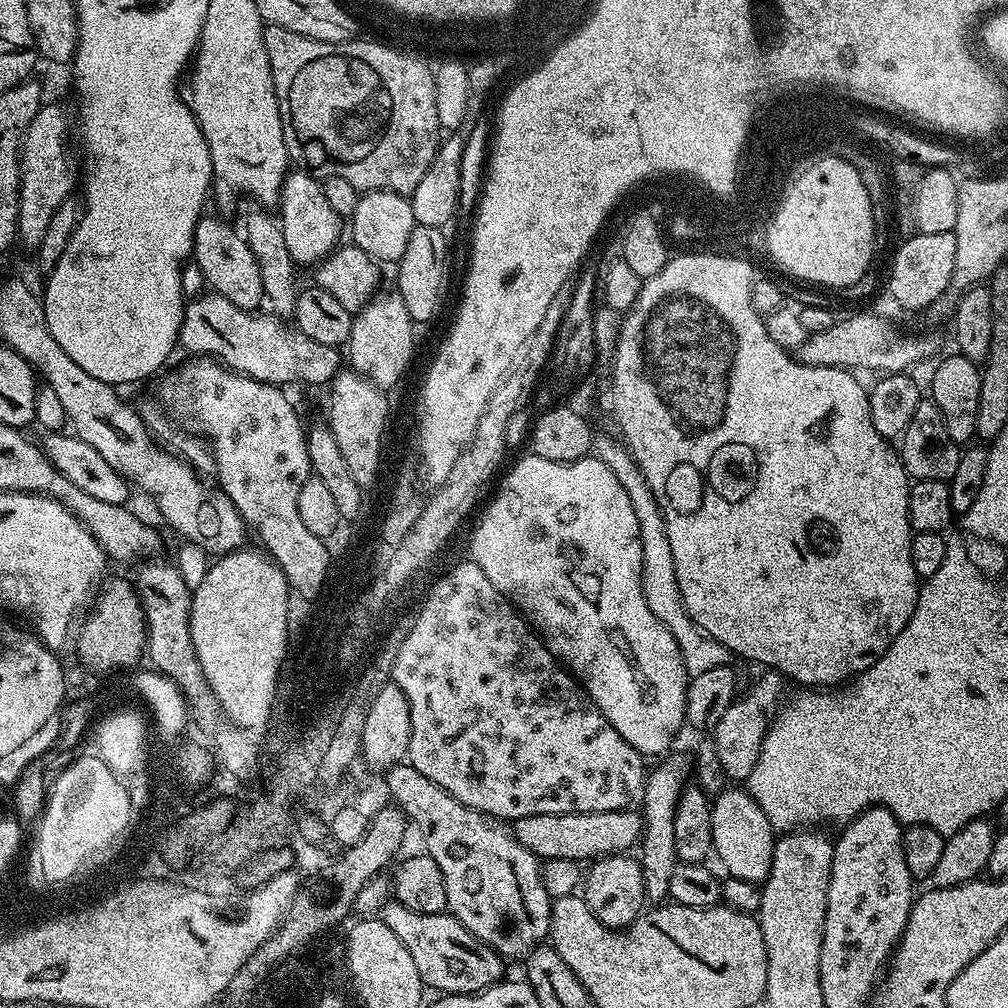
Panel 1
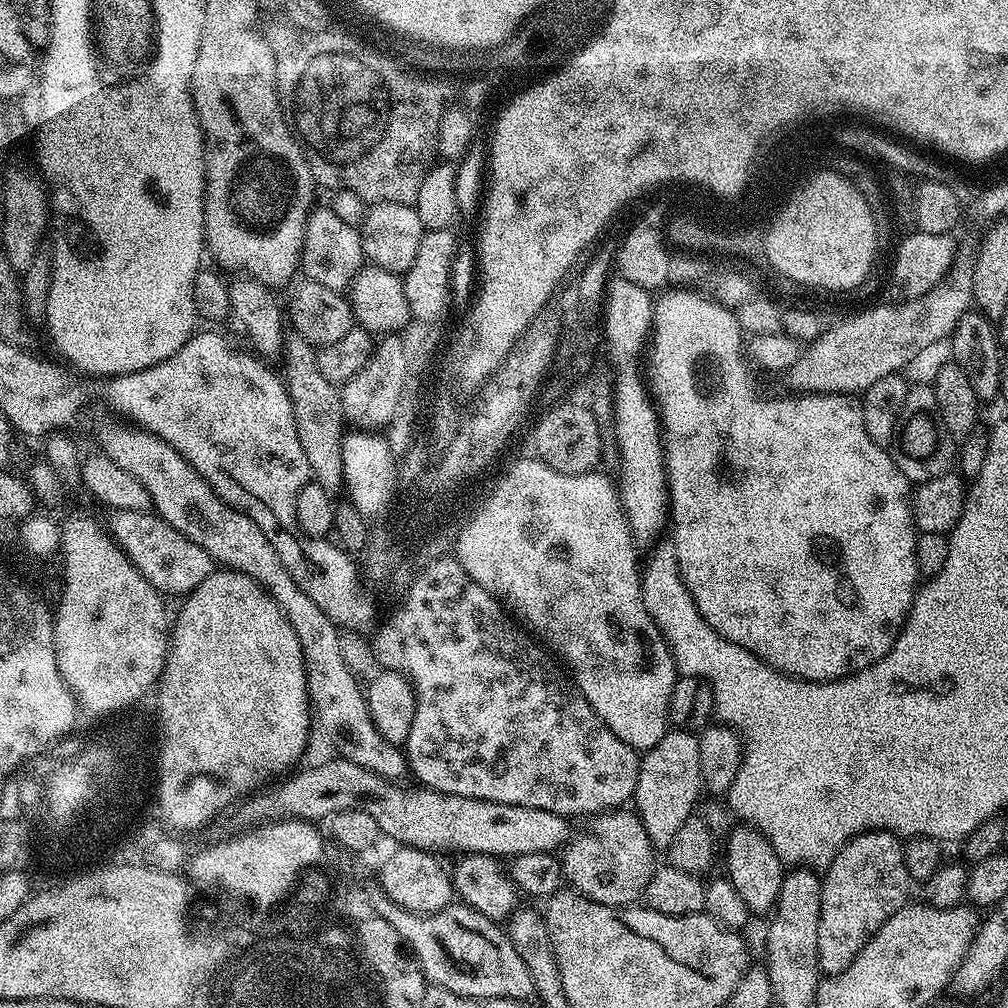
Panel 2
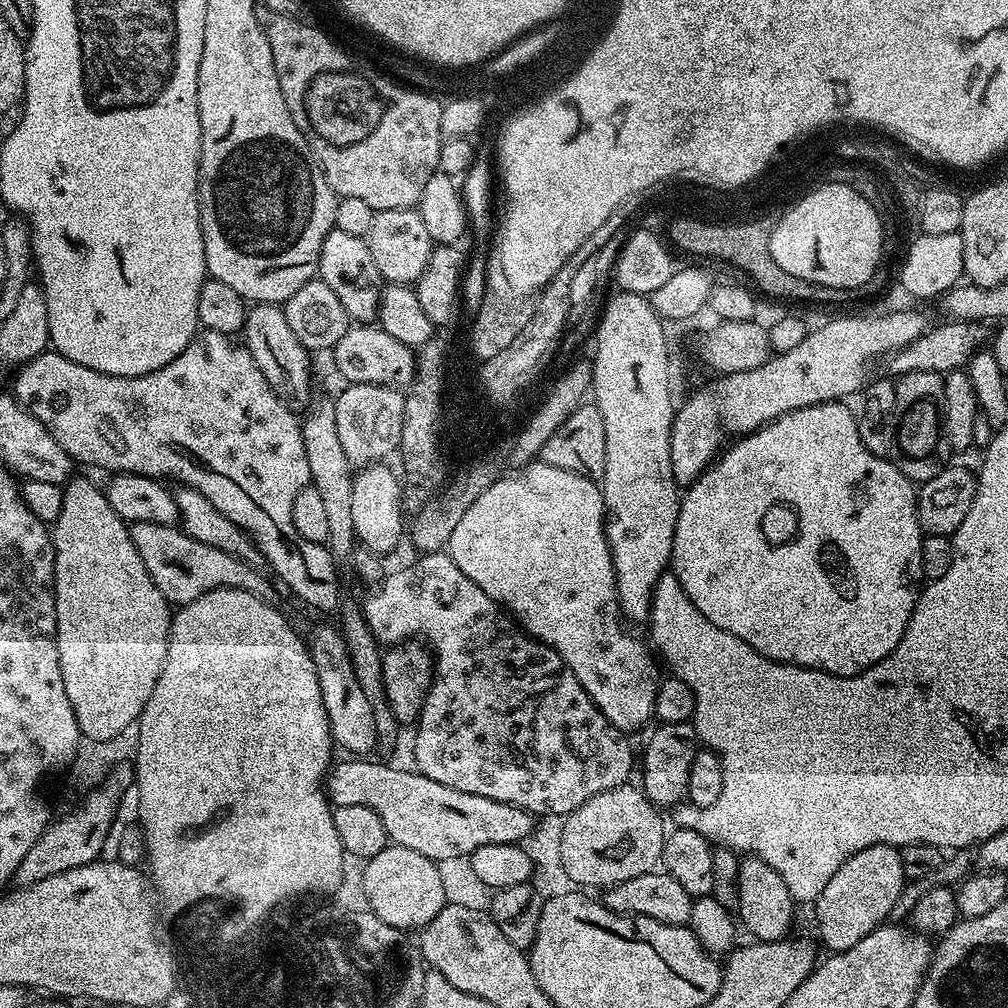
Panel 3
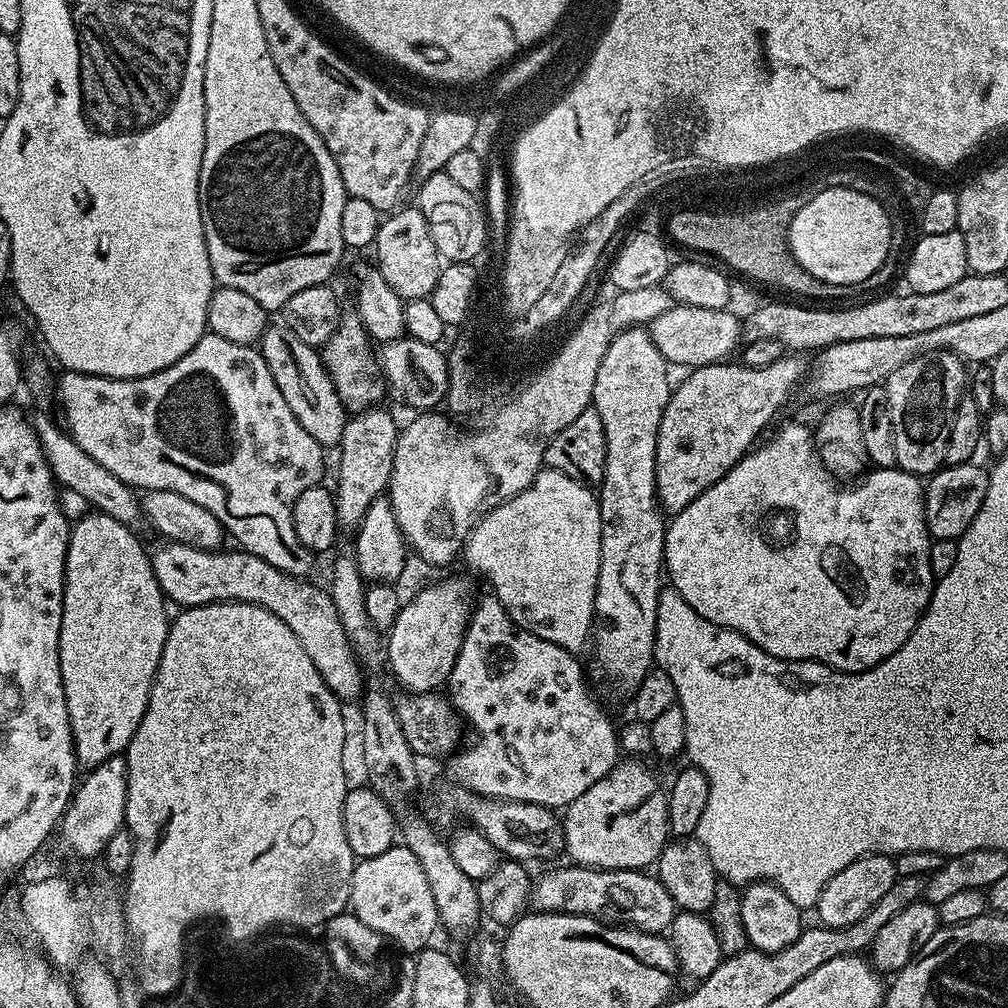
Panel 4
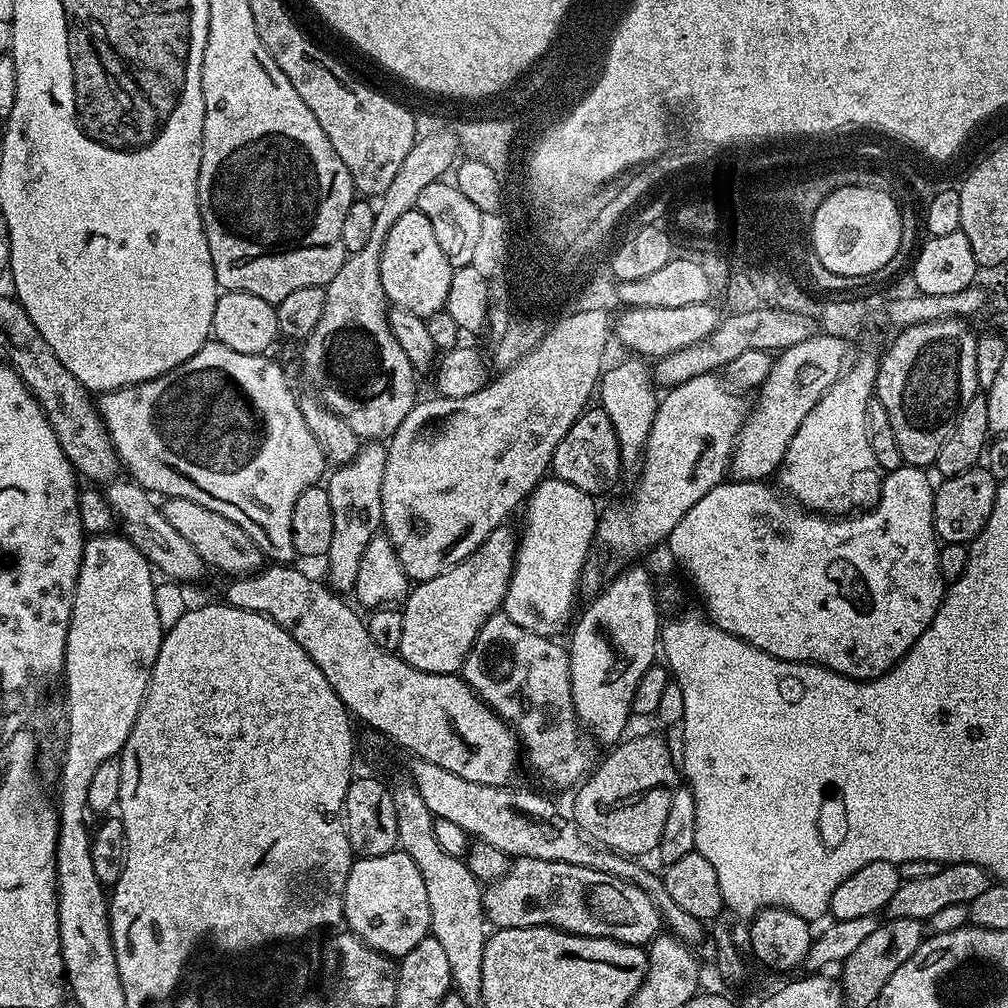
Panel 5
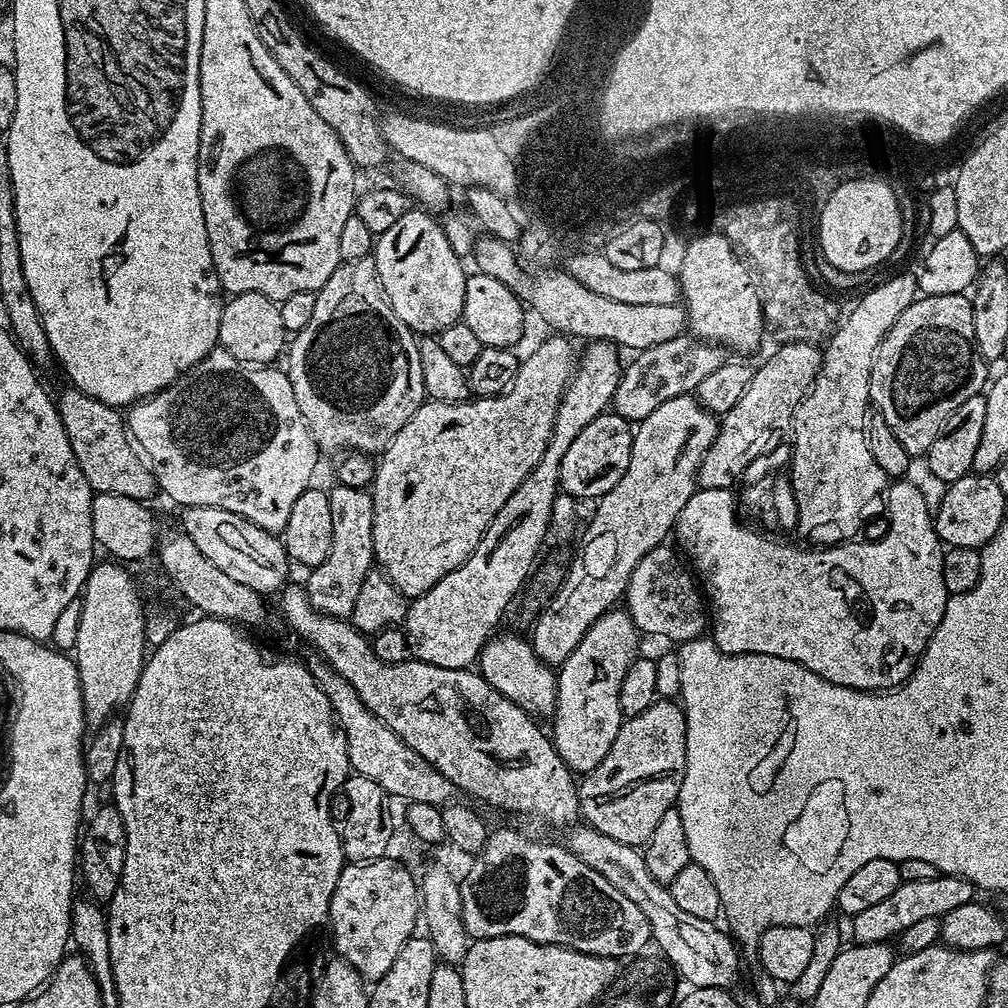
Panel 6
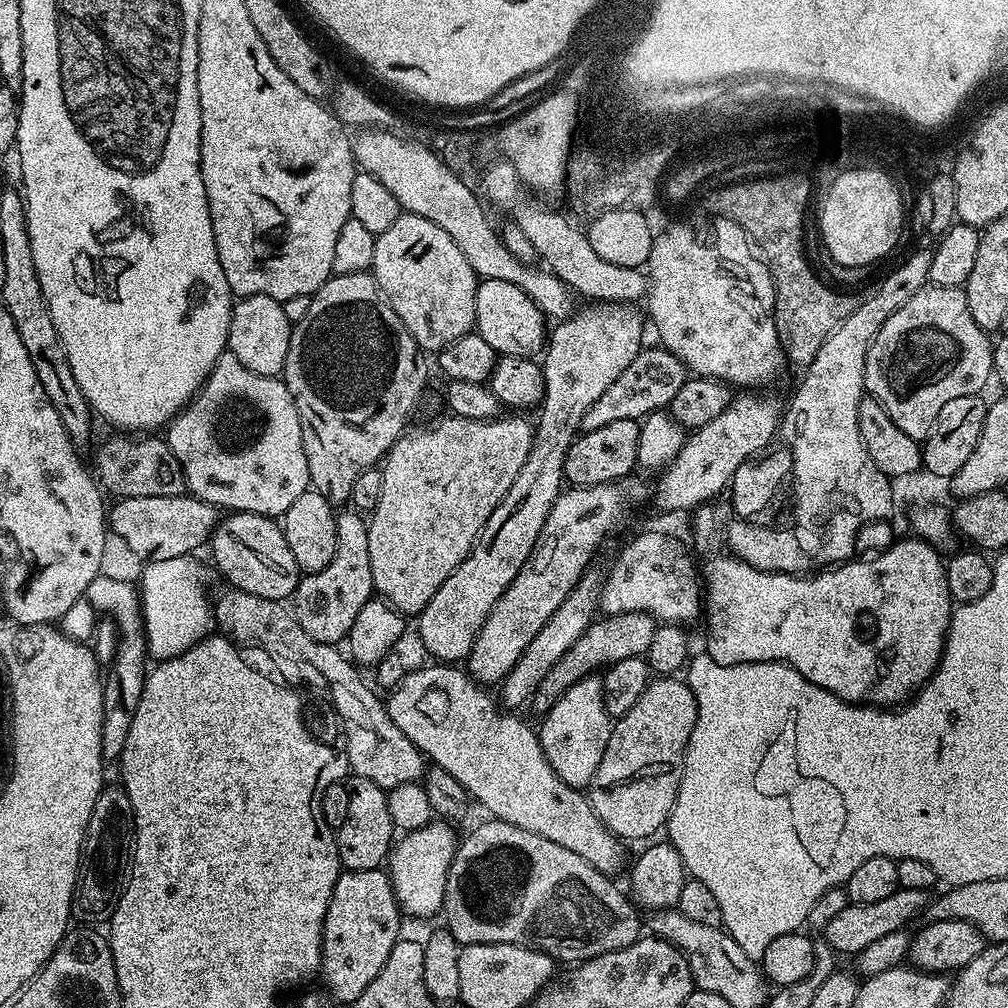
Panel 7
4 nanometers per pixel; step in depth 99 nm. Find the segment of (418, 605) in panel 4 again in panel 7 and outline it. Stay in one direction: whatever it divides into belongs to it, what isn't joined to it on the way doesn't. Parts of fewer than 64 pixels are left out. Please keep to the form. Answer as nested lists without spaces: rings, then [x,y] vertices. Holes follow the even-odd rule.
[[[596,302],[591,306],[584,306],[581,310],[573,311],[572,315],[559,321],[555,325],[556,329],[551,329],[550,335],[546,340],[546,351],[543,353],[542,367],[544,370],[544,399],[539,405],[540,421],[537,419],[534,424],[534,435],[532,445],[530,446],[530,454],[526,454],[526,462],[522,462],[522,470],[518,470],[518,478],[514,478],[514,483],[510,485],[510,490],[506,490],[506,494],[502,498],[502,502],[498,502],[498,506],[494,510],[494,514],[490,514],[490,518],[486,522],[486,526],[480,531],[480,536],[476,543],[472,545],[472,552],[465,560],[457,566],[454,574],[450,574],[450,578],[446,578],[446,582],[442,582],[442,586],[438,586],[438,594],[434,594],[434,598],[430,598],[430,602],[426,602],[426,606],[418,614],[420,620],[420,640],[424,643],[424,648],[433,657],[436,662],[464,662],[467,661],[470,650],[474,646],[474,642],[478,638],[478,630],[482,630],[482,622],[486,622],[486,618],[490,614],[490,610],[494,610],[494,602],[498,602],[498,598],[502,598],[502,594],[506,594],[506,586],[510,586],[510,582],[514,582],[514,578],[518,578],[518,570],[522,570],[522,566],[526,566],[526,558],[530,558],[530,550],[534,550],[534,542],[538,542],[538,534],[542,534],[542,525],[546,523],[546,514],[550,514],[550,506],[554,506],[554,502],[560,496],[562,489],[566,484],[564,475],[564,463],[566,462],[566,454],[570,450],[570,446],[575,442],[578,433],[581,431],[580,423],[584,419],[587,410],[594,402],[598,401],[603,393],[611,385],[614,380],[634,361],[636,355],[642,349],[644,343],[644,324],[646,328],[646,320],[643,315],[640,316],[635,312],[632,304],[607,304],[605,302]]]

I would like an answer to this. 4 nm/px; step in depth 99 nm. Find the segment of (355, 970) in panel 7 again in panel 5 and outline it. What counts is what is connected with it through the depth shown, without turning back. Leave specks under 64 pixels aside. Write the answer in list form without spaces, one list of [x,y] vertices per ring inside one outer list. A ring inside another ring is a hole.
[[[393,850],[381,856],[353,859],[344,891],[347,931],[366,942],[381,956],[399,958],[410,954],[431,933],[430,905],[421,871],[408,853]]]

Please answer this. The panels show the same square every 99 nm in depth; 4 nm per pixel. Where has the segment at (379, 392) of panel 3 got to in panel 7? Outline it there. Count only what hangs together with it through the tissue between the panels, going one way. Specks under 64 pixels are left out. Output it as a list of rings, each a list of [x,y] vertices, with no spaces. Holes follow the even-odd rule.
[[[355,510],[337,511],[336,533],[338,546],[334,546],[334,558],[330,558],[330,566],[326,566],[326,570],[301,575],[290,604],[298,626],[302,626],[310,638],[339,645],[347,637],[350,626],[354,626],[354,618],[358,618],[362,606],[373,599],[374,589],[370,574],[368,520]]]

